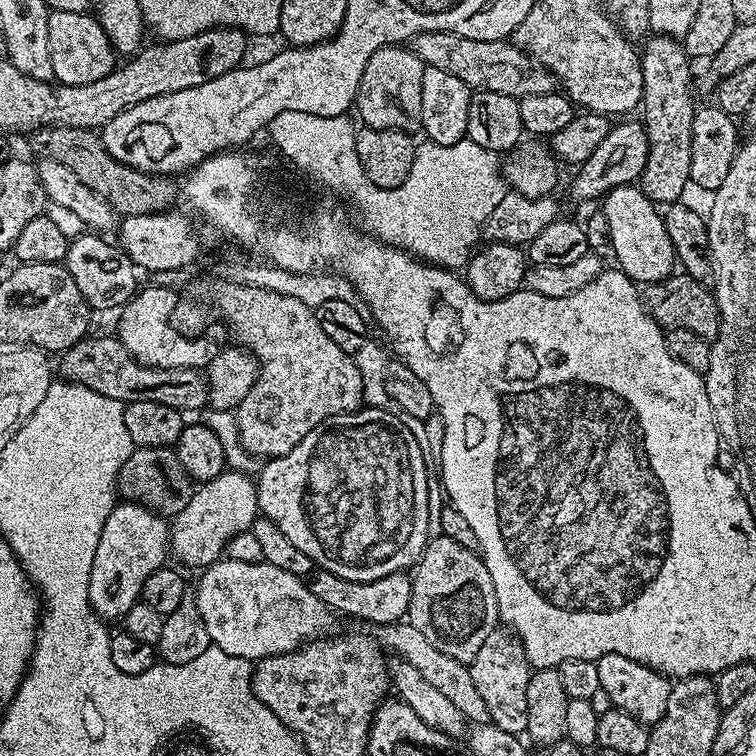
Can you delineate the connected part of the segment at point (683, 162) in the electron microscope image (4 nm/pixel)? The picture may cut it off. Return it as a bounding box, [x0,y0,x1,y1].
[638,34,698,206]

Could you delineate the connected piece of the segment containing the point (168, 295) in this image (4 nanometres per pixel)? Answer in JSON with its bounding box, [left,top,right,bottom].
[118,287,214,369]

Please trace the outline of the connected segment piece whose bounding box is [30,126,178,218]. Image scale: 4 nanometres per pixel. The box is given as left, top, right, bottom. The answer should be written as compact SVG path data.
M53 126L50 128L38 128L31 133L32 148L37 152L37 157L62 162L69 170L74 170L94 194L106 198L106 202L116 211L117 217L145 216L146 214L158 214L168 212L171 204L178 196L178 184L175 179L164 174L153 174L145 170L139 172L122 162L118 162L108 153L103 139L90 128L62 128Z

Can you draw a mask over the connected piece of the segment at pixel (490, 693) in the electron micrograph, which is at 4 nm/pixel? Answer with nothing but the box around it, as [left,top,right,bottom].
[468,630,530,736]

